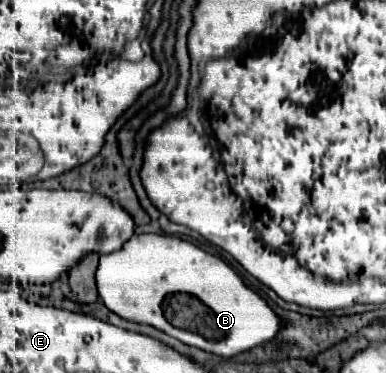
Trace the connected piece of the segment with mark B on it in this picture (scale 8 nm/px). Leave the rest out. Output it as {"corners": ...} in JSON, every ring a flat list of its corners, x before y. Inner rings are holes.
{"corners":[[133,235,123,249,101,255,95,277,101,301,119,317,153,325,185,345,221,357,235,357,255,345,263,345,283,327,281,317,267,301,247,287,221,257,177,235],[169,295,183,295,185,301,167,311,163,301]]}

